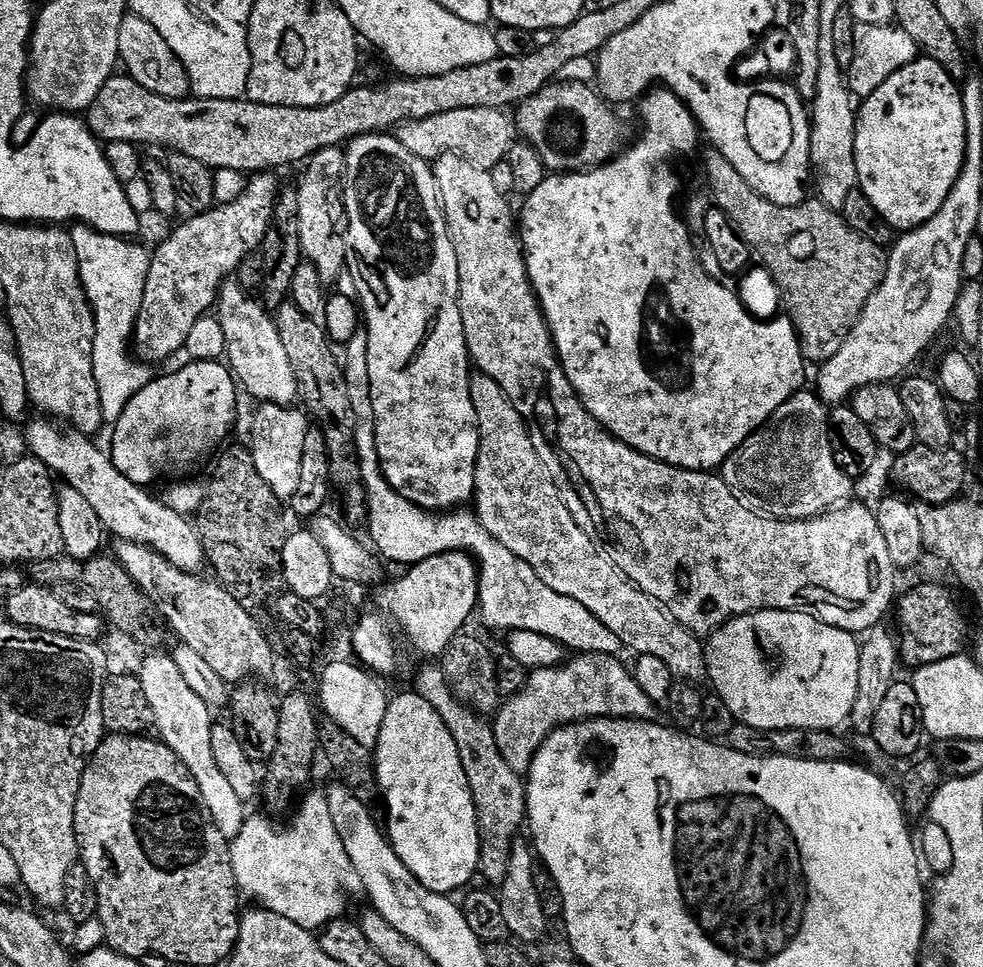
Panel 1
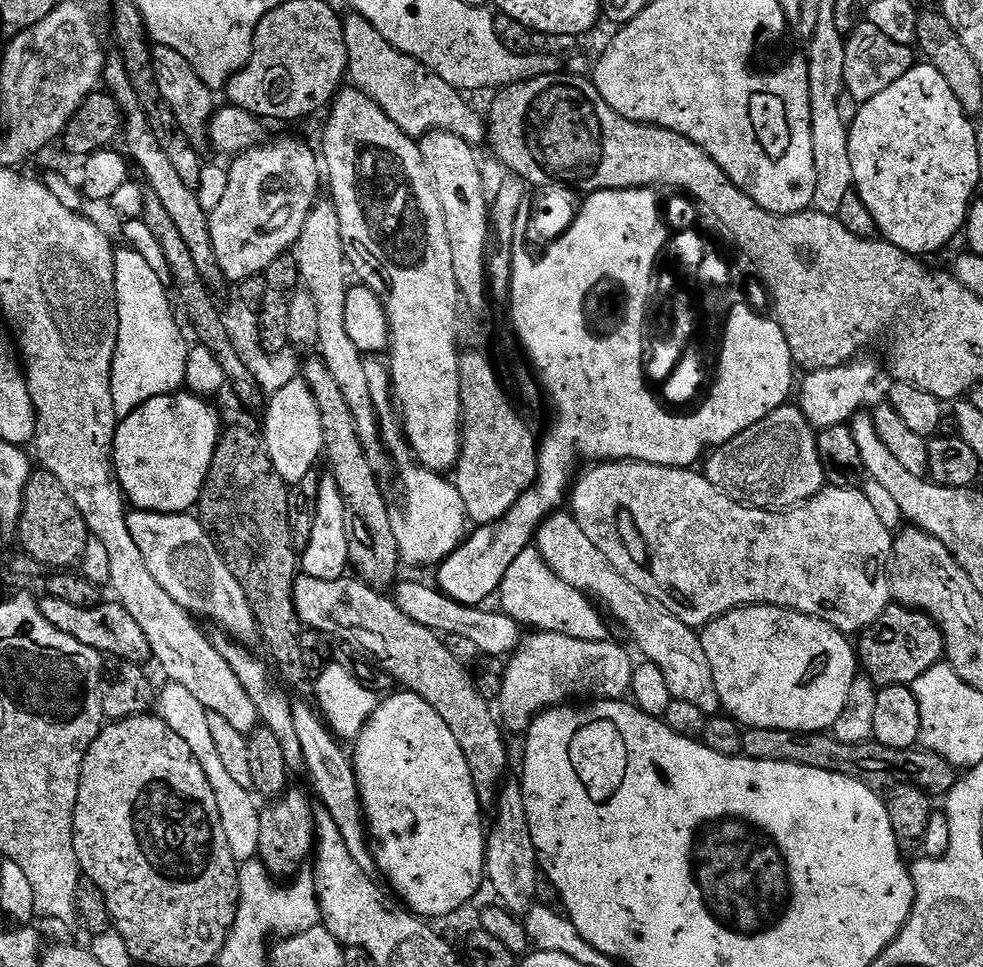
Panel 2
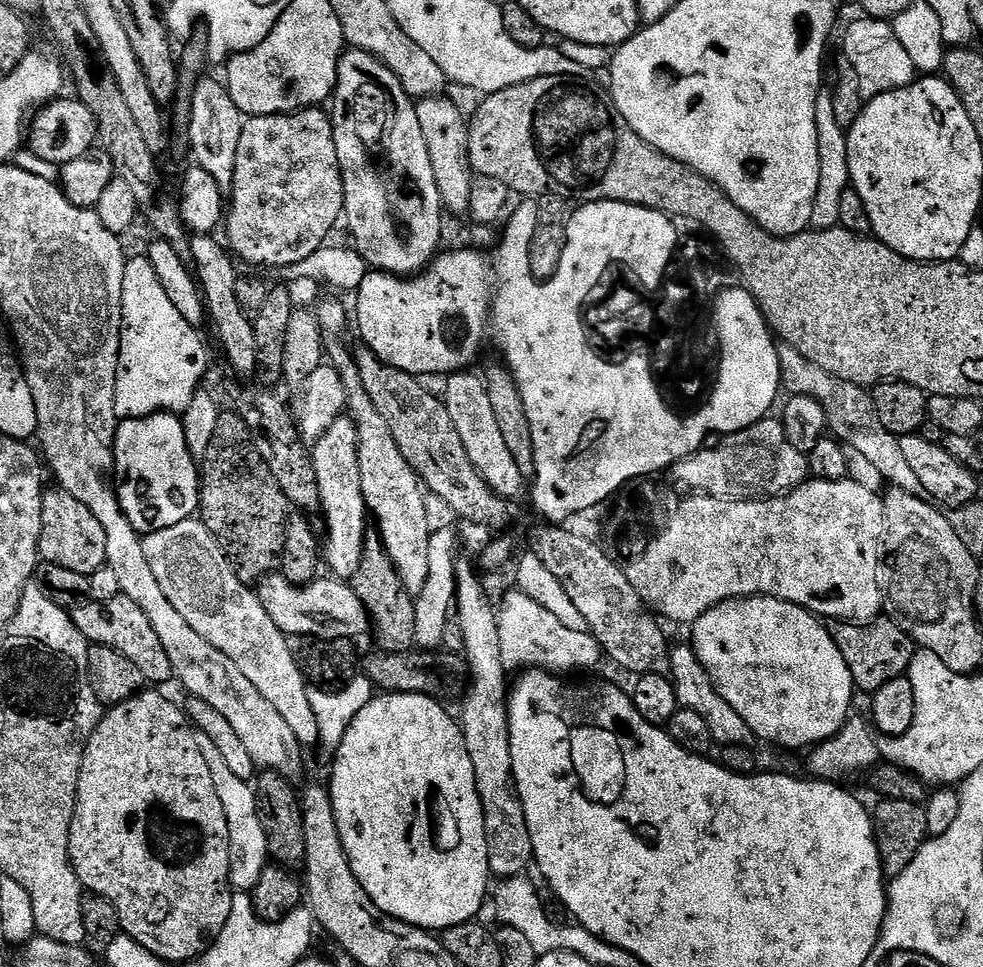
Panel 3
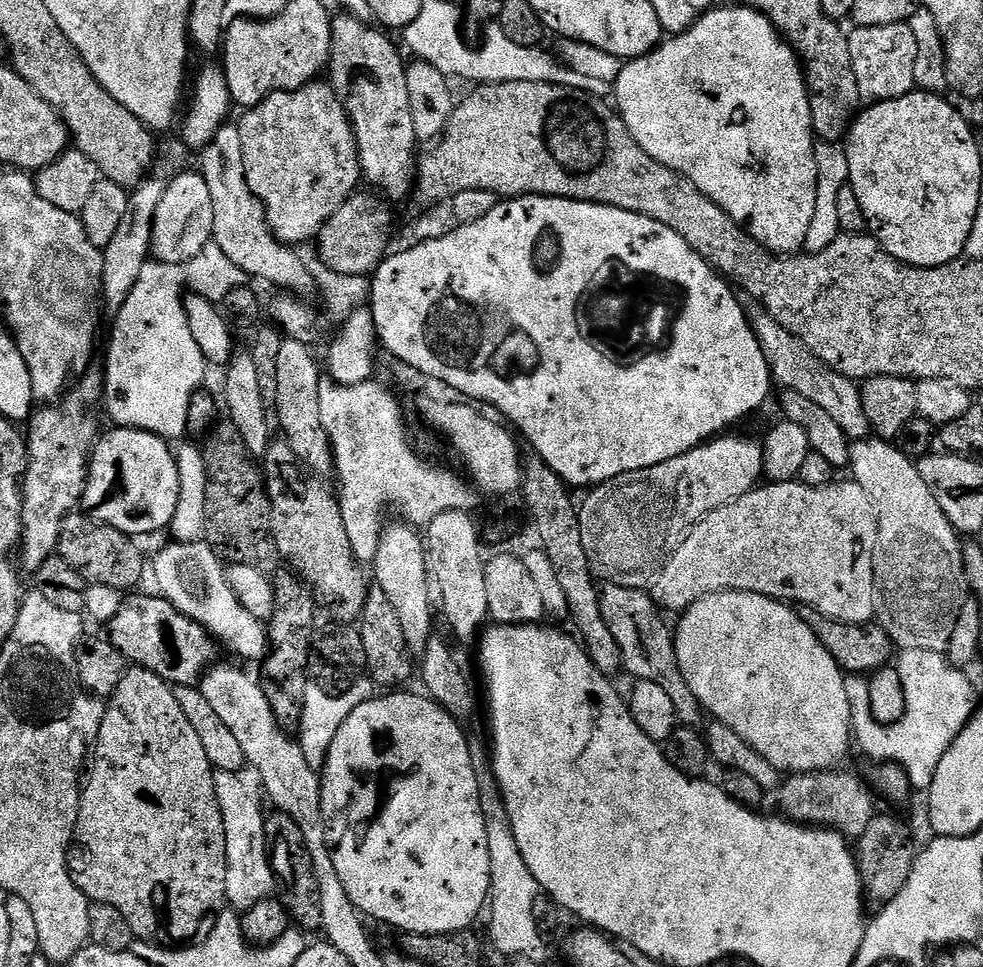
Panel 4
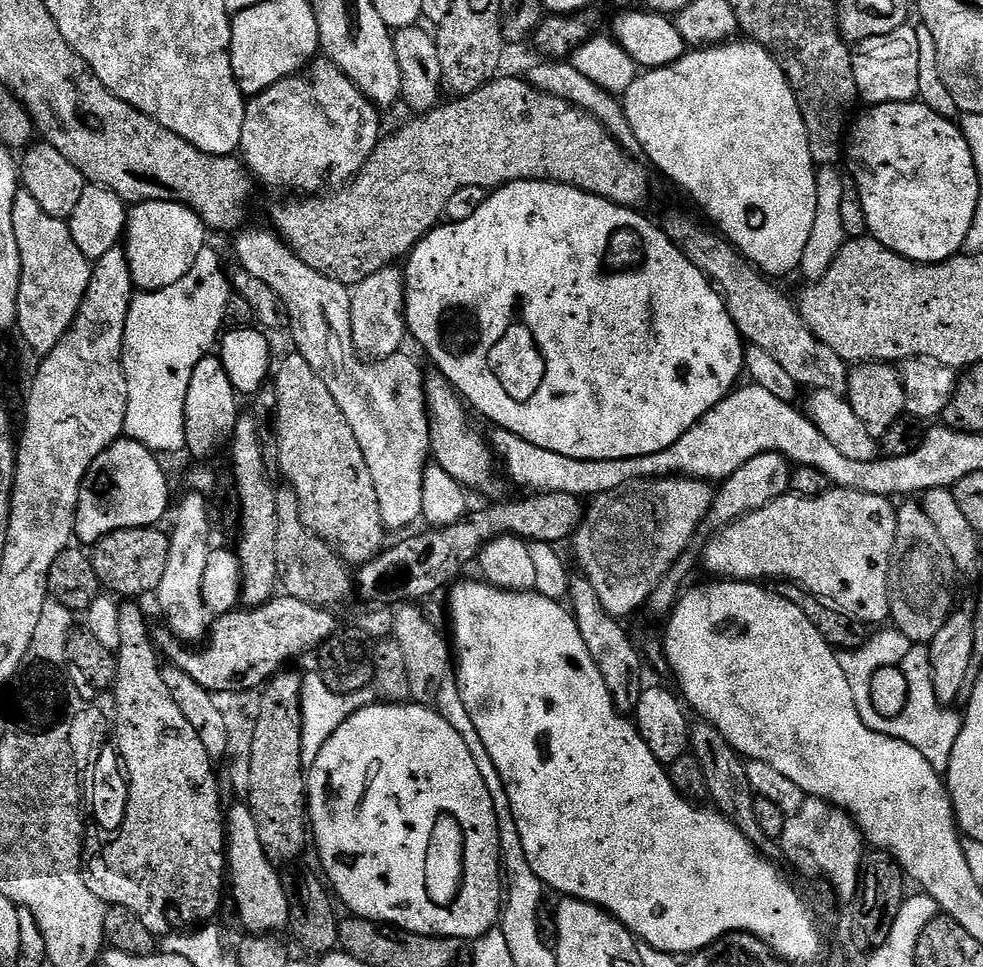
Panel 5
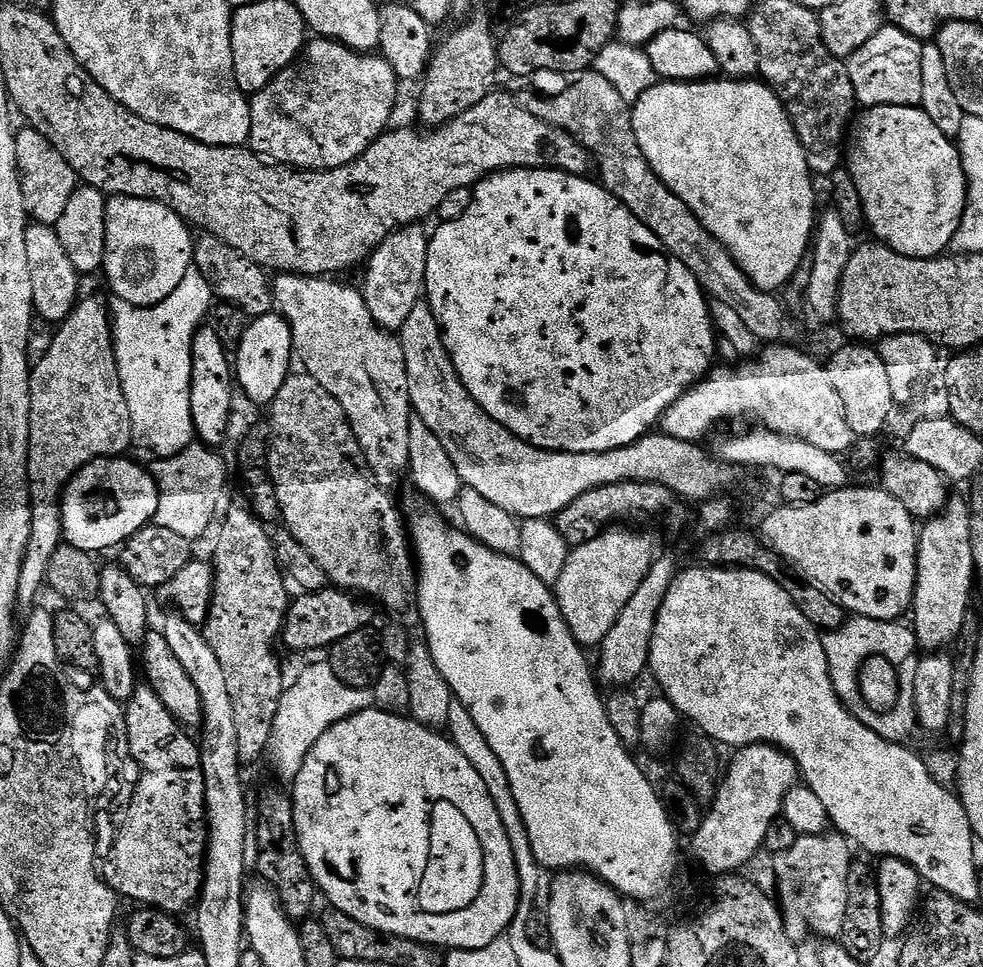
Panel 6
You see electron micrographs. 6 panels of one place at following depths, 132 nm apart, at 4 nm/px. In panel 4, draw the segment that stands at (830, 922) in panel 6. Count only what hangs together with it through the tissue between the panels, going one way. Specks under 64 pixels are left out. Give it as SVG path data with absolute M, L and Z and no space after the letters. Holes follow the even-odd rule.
M844 770L798 772L789 775L778 789L779 811L798 824L830 828L849 841L859 840L862 834L866 834L866 826L870 826L870 822L878 815L878 808L872 801L873 789L868 789L854 773L840 771Z

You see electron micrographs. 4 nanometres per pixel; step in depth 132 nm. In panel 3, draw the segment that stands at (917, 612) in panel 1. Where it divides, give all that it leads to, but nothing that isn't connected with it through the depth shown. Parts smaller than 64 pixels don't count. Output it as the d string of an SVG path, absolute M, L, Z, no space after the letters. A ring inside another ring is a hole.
M877 618L867 622L841 622L829 619L826 627L834 638L834 646L842 650L846 666L850 666L853 685L865 694L877 692L886 682L907 673L912 656L918 650L908 635L887 618Z

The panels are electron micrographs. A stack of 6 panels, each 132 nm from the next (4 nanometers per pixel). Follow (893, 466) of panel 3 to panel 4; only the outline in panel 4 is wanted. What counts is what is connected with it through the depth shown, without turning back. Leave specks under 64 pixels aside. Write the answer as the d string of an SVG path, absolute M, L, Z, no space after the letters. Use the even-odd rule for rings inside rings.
M756 310L756 313L751 313L750 319L754 334L762 346L762 354L766 354L773 381L781 389L802 394L802 398L810 398L810 402L822 406L822 410L826 410L826 414L830 414L830 418L834 418L834 422L842 426L849 441L869 439L870 429L866 410L862 410L860 384L827 368L797 336L790 334L768 312Z

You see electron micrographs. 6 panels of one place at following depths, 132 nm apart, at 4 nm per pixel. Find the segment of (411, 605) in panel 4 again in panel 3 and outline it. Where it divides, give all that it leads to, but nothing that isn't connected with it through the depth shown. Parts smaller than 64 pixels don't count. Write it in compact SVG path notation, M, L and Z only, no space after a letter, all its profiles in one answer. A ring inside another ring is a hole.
M324 300L315 305L314 311L324 335L327 363L336 368L342 378L348 399L346 412L358 434L358 466L365 505L374 521L374 528L376 524L375 531L384 544L386 554L390 554L390 562L394 562L394 570L398 570L398 578L402 578L402 586L406 586L408 592L419 594L422 586L426 586L430 572L430 538L434 531L434 524L428 521L428 504L424 501L426 489L410 462L402 458L402 450L398 450L398 442L394 442L390 426L386 426L374 402L370 402L370 394L366 394L352 356L352 348L344 345L343 336L348 332L348 324L350 328L349 309L347 312L340 300Z

